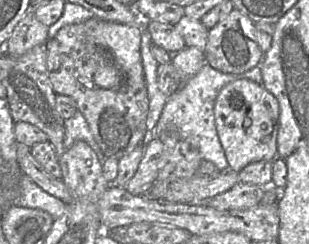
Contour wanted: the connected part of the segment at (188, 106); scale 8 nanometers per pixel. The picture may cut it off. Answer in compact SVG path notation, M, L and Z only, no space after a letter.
M206 62L197 74L186 81L179 90L167 97L167 102L155 127L155 136L176 134L196 149L203 159L214 163L220 170L230 169L216 130L214 106L217 96L224 86L243 78L263 85L260 66L243 74L230 74L216 70Z

